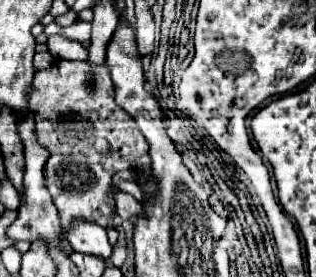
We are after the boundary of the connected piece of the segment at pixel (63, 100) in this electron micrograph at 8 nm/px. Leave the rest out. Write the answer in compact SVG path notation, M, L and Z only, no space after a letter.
M54 60L50 68L38 70L32 80L32 94L28 96L28 112L36 114L36 140L44 146L50 156L44 166L46 188L52 196L52 202L60 216L60 250L70 256L72 246L68 242L68 232L74 220L94 222L102 228L114 228L114 214L116 204L112 194L118 190L114 188L112 176L122 170L144 170L150 172L150 156L148 156L148 142L140 134L136 122L120 110L114 102L114 86L108 74L108 66L92 66L88 62L74 62L74 60Z

